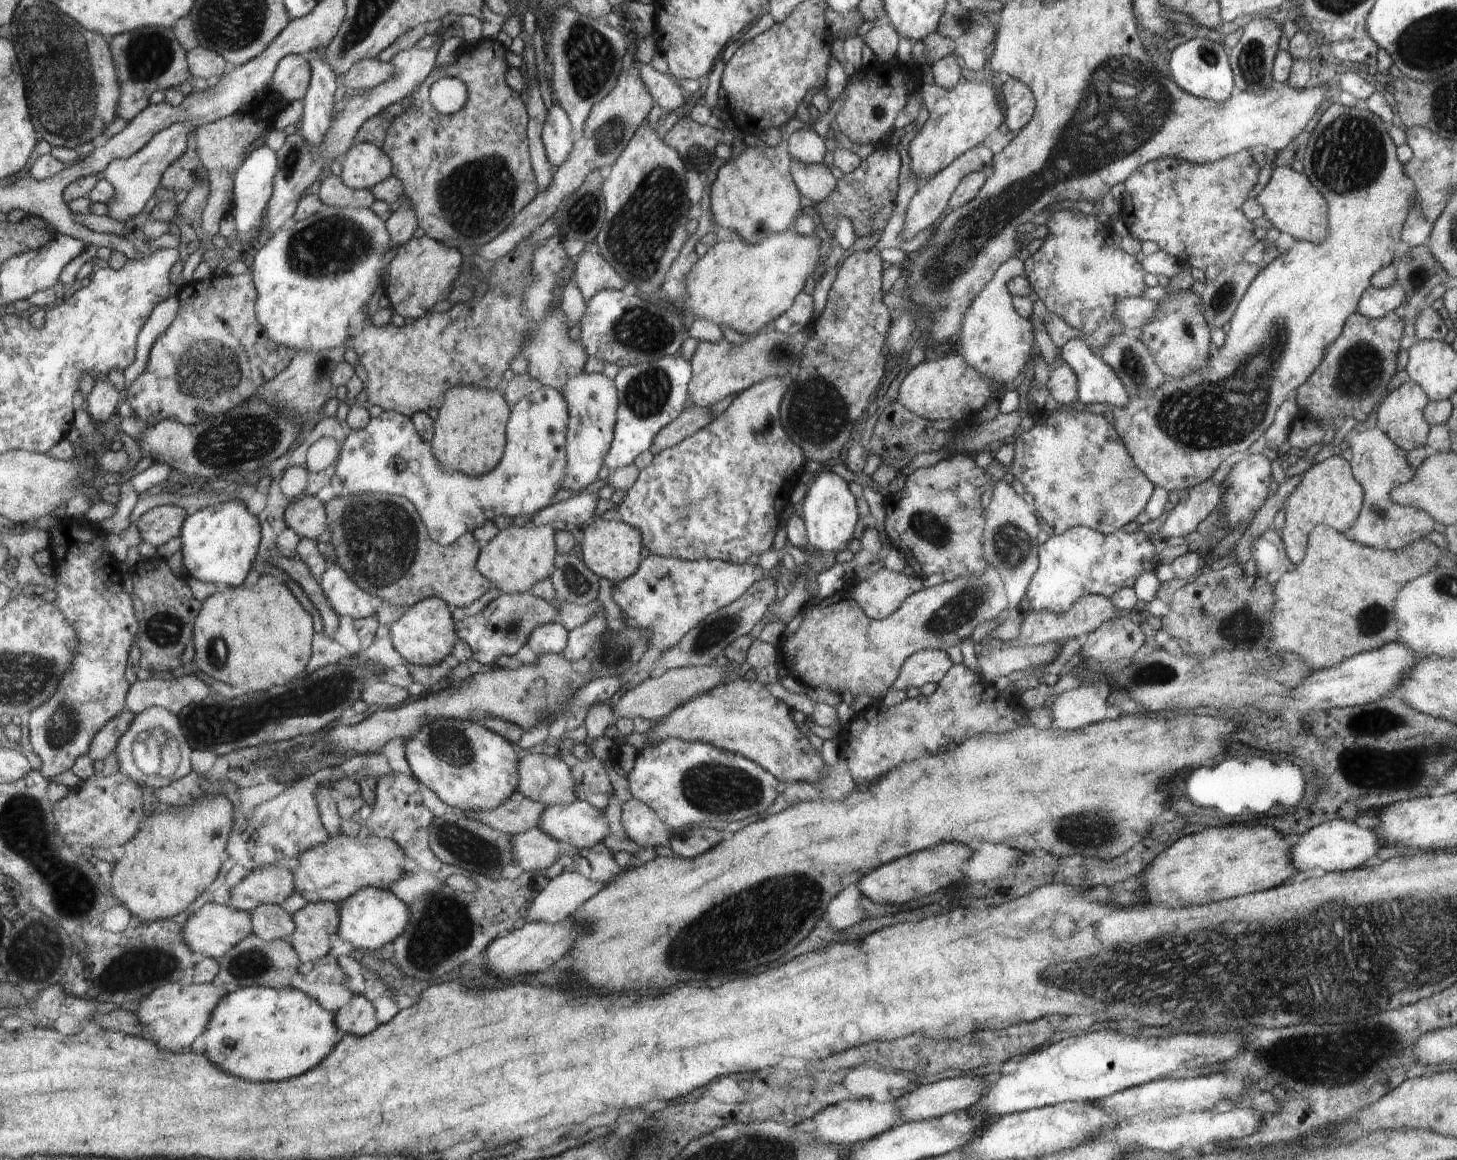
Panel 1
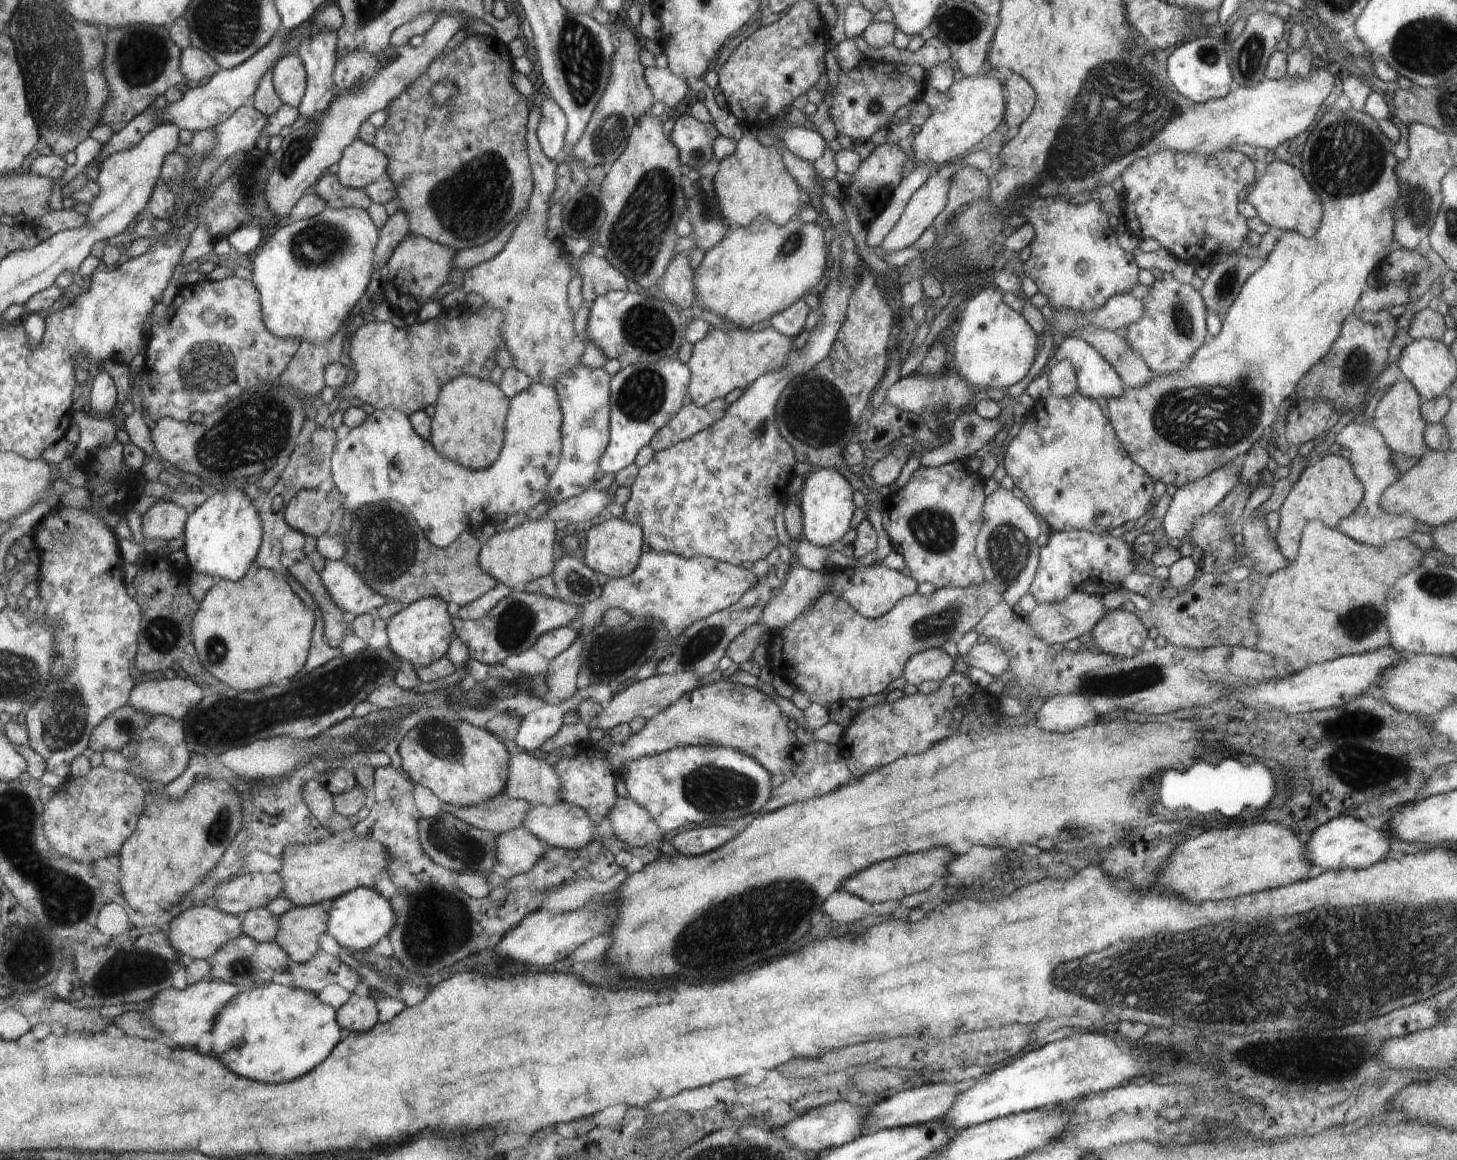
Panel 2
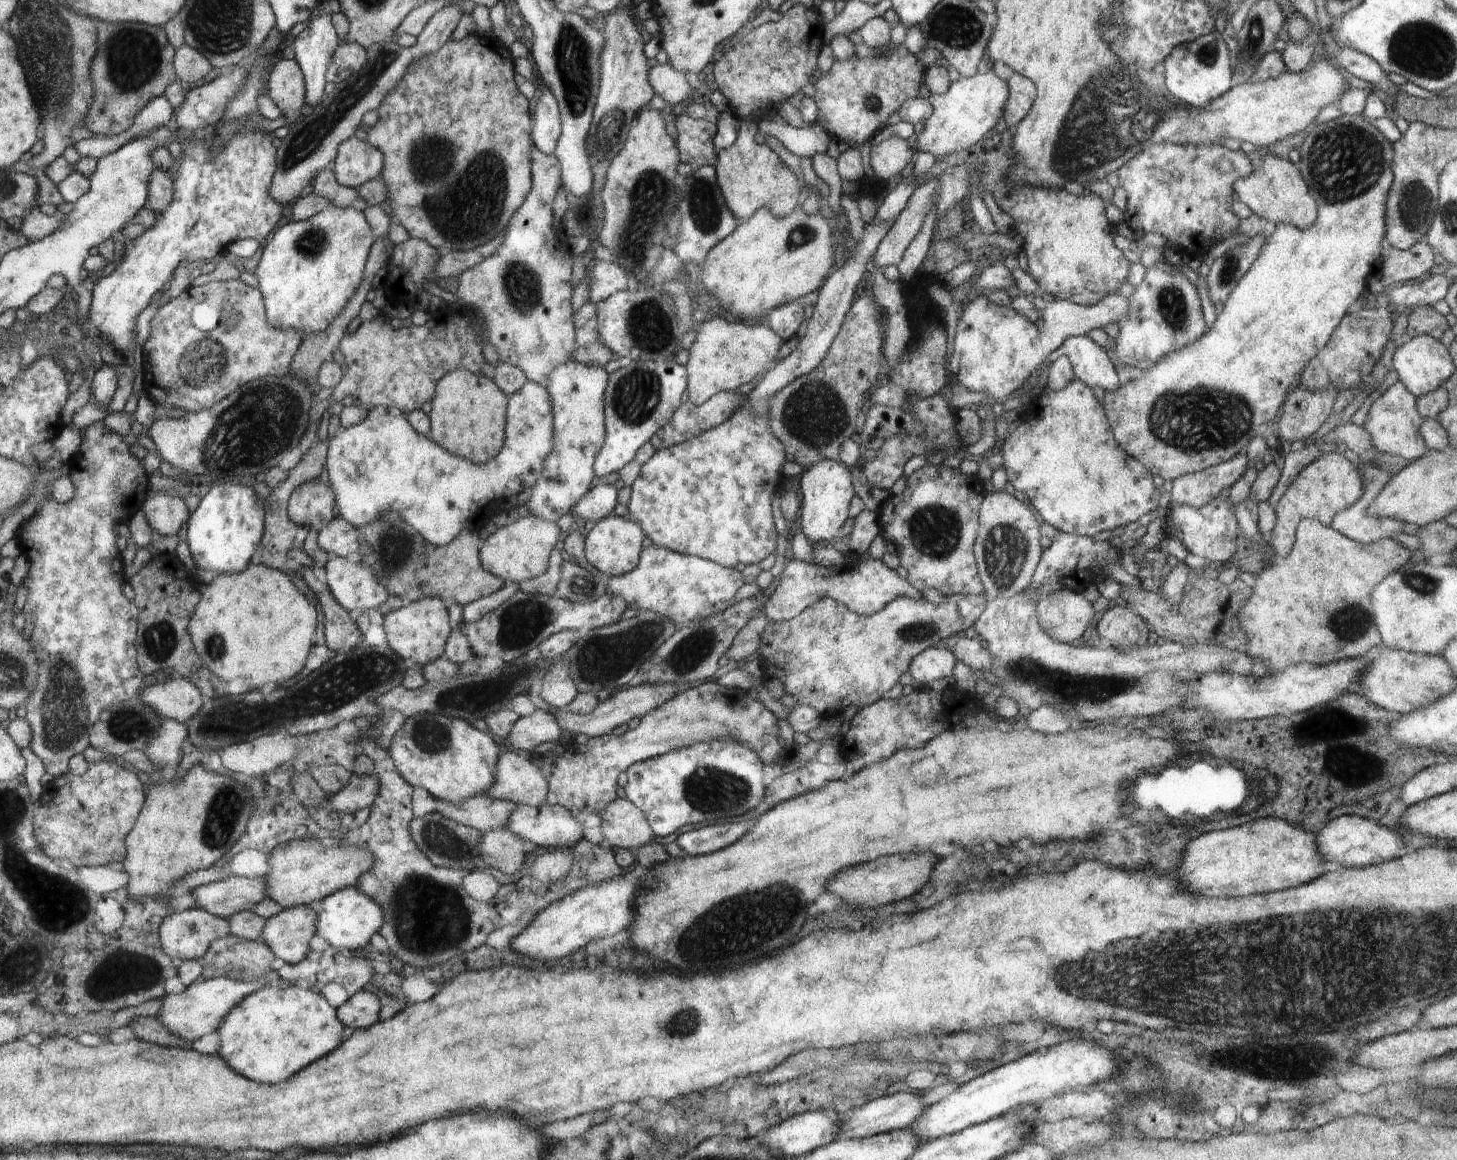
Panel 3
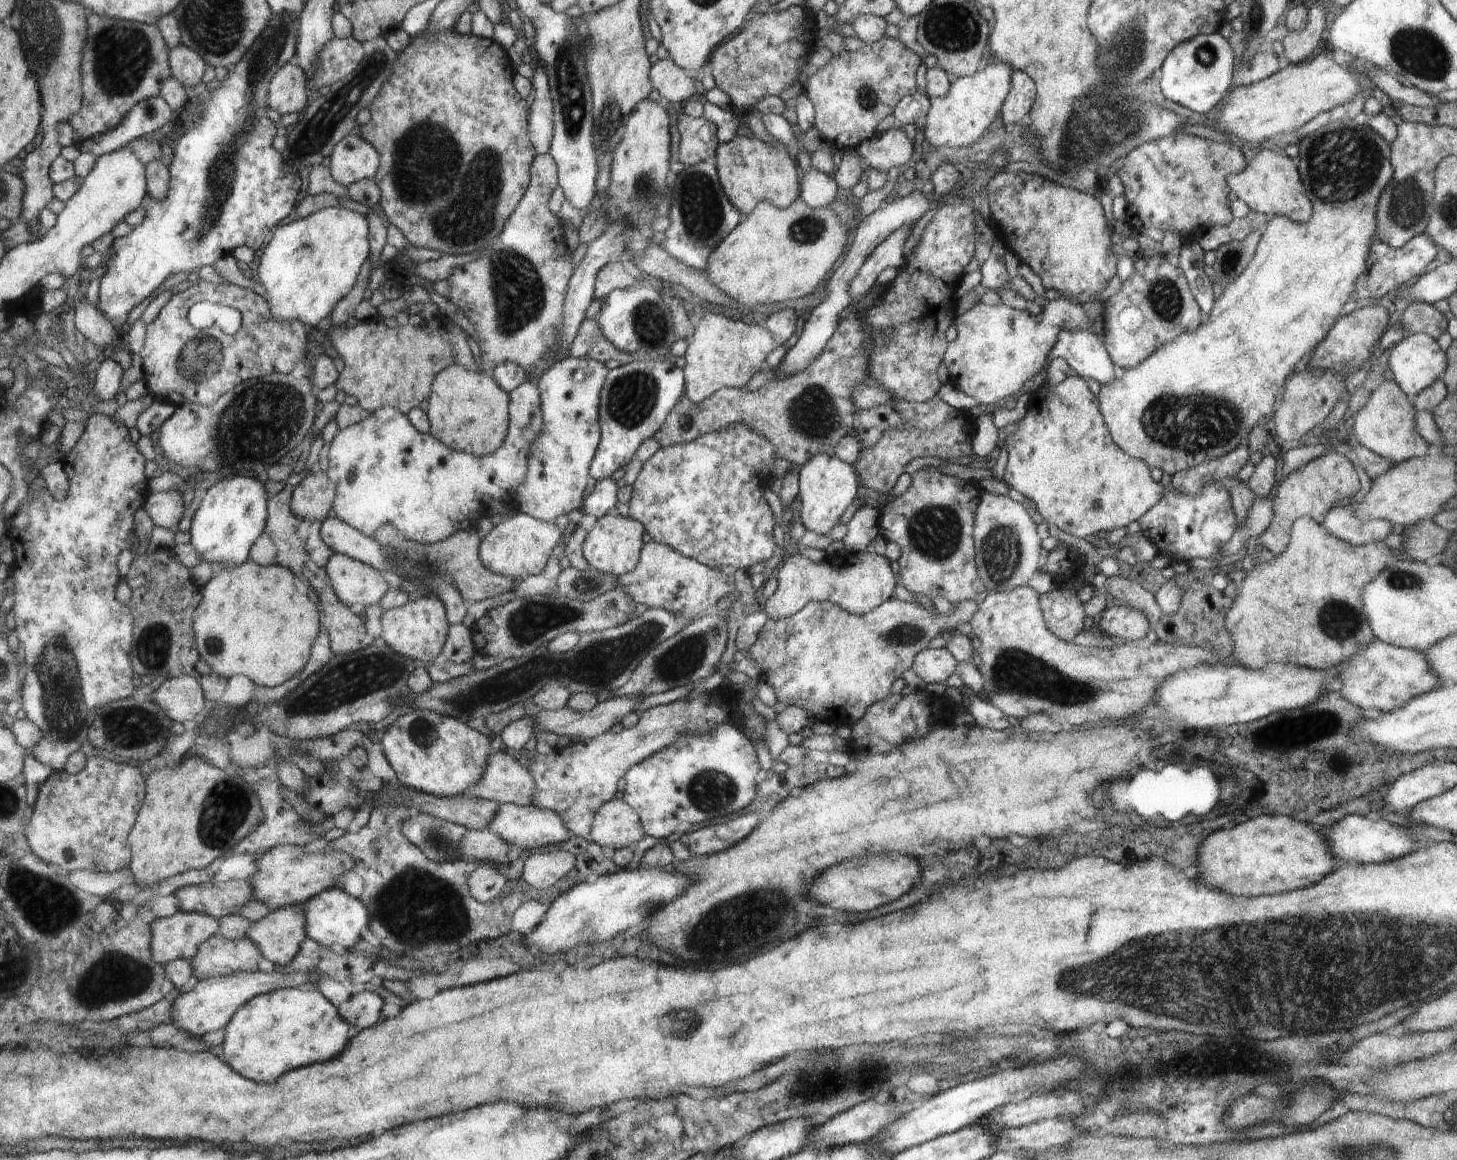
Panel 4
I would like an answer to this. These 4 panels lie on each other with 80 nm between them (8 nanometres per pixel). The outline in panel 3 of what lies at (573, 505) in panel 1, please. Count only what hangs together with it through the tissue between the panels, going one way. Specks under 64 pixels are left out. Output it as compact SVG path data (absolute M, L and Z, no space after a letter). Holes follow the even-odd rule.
M600 480L598 486L587 492L574 507L571 513L575 518L583 518L589 525L599 521L613 511L617 504L617 489Z

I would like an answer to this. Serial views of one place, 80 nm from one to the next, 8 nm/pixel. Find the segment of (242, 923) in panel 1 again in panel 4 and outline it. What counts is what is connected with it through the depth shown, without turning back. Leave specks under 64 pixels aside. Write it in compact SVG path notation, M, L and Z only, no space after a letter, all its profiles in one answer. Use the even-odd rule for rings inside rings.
M178 911L152 922L151 953L161 965L176 959L191 959L199 944L217 934L219 919L202 913Z

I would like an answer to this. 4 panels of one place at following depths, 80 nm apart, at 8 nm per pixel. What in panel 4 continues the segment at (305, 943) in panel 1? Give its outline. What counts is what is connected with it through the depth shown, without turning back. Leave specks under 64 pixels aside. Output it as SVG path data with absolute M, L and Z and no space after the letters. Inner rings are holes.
M292 905L272 910L263 919L251 924L247 936L263 953L263 957L276 962L278 967L289 965L299 955L300 944L307 937L307 913L305 906Z

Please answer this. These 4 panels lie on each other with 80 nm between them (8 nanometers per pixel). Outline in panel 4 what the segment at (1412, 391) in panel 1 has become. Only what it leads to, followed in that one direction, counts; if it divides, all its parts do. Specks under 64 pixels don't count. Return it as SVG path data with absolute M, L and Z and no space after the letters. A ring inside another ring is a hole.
M1381 380L1378 389L1352 418L1348 424L1357 436L1362 447L1375 452L1393 464L1401 463L1414 457L1425 457L1433 447L1424 440L1415 429L1415 407L1413 400L1407 397L1396 381Z

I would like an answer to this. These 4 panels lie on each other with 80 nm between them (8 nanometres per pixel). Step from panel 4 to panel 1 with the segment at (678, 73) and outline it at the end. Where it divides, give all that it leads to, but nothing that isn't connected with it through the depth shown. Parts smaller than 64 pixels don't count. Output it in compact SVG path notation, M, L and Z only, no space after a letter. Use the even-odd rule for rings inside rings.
M637 63L637 71L645 82L656 104L665 112L672 112L684 104L684 96L680 92L681 82L672 76L662 74L653 66Z

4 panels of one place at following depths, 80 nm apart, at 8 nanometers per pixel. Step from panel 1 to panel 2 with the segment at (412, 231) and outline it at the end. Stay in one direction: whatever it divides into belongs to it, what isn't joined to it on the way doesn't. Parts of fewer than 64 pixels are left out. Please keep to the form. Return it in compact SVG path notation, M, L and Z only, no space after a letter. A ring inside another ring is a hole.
M398 209L379 230L379 241L374 249L374 262L380 270L390 258L394 249L410 234L409 220L402 209Z

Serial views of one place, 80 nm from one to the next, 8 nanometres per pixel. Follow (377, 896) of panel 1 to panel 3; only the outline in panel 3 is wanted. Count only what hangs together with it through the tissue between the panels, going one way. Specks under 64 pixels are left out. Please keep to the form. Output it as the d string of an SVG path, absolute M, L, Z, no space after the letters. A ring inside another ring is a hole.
M348 887L334 895L327 896L315 907L318 912L317 935L327 940L332 946L341 948L345 953L360 951L370 944L370 938L380 932L384 922L382 907L356 887Z

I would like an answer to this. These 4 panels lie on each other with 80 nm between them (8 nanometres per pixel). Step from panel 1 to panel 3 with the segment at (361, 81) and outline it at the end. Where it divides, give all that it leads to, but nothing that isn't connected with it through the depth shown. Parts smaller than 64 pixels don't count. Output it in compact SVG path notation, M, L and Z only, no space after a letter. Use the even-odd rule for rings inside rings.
M340 43L326 73L326 80L338 84L358 72L367 61L367 51L356 43Z

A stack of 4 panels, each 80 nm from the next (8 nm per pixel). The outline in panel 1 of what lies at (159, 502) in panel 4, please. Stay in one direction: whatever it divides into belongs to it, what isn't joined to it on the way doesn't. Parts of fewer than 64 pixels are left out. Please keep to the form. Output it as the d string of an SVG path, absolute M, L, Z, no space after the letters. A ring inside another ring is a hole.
M178 505L156 506L142 514L137 522L141 540L162 546L182 534L186 518L186 510Z

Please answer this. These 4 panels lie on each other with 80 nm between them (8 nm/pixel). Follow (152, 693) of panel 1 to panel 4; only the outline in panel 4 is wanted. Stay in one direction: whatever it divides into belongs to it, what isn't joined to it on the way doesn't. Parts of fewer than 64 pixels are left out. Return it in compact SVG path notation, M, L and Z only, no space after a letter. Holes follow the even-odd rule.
M182 675L165 680L164 684L157 686L151 698L154 703L163 708L164 714L168 718L182 724L190 723L196 716L204 712L203 709L206 708L206 703L208 702L202 685L192 675Z

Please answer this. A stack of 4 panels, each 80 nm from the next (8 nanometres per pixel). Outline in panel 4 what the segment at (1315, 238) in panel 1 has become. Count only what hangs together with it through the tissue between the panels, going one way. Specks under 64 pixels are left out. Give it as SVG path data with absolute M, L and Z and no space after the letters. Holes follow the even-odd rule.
M1269 149L1247 160L1243 171L1227 176L1232 192L1250 209L1270 217L1282 215L1292 222L1306 224L1313 215L1313 206L1304 190L1296 161Z

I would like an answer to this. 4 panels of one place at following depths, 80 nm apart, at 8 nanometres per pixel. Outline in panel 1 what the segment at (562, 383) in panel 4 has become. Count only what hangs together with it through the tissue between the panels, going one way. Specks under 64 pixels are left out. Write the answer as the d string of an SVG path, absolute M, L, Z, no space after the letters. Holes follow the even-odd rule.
M582 372L567 380L563 390L569 410L567 432L568 468L561 485L565 489L579 491L598 478L602 460L606 460L615 438L617 412L620 408L615 381L603 373Z

